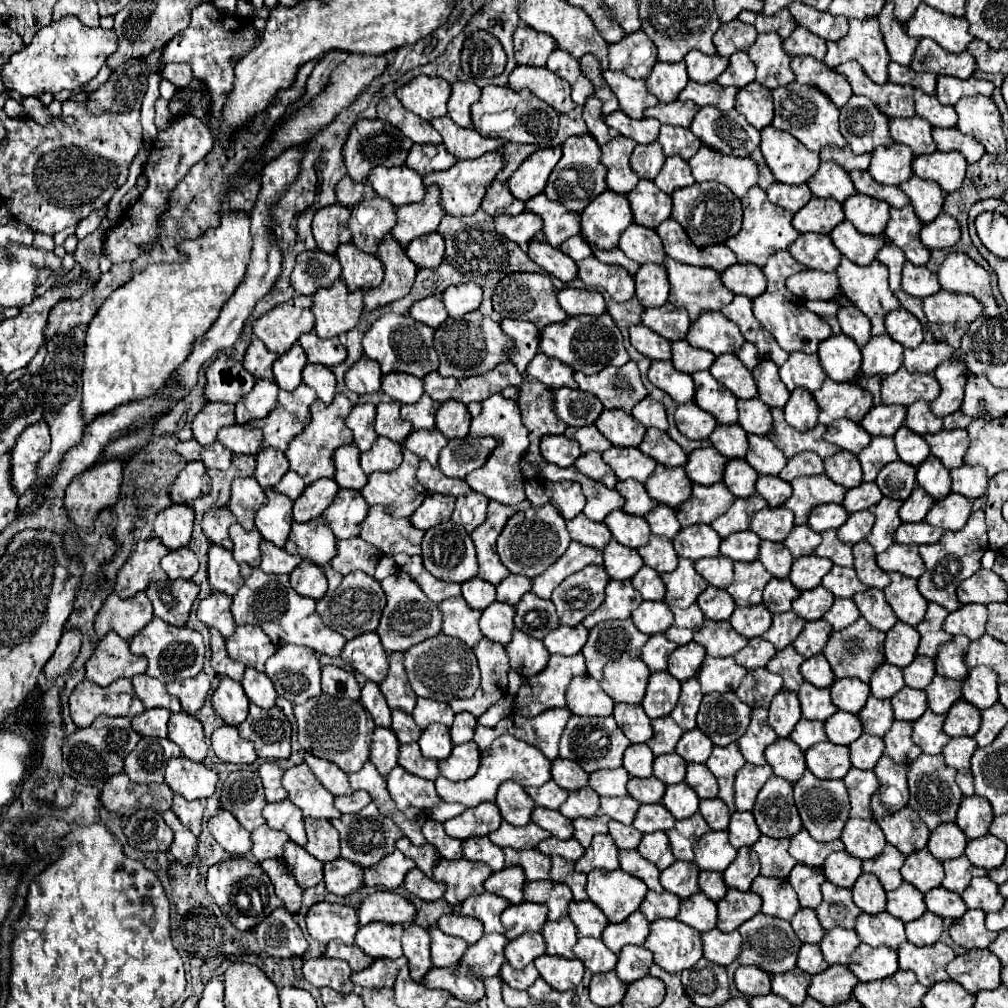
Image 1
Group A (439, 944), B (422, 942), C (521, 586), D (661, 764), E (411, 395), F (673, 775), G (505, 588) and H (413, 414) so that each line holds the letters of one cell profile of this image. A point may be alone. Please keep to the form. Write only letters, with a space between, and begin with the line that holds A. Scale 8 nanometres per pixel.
A
B
C G
D F
E
H

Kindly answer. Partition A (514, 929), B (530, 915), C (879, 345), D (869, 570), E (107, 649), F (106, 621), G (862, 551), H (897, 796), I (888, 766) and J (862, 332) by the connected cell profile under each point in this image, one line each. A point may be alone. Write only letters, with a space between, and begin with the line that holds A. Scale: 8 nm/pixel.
A B
C
D G
E
F
H I
J

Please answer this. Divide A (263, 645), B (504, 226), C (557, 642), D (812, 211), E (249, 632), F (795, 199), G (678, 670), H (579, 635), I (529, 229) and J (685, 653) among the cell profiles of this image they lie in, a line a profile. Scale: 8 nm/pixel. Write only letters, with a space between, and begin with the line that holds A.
A E
B I
C H
D
F
G J

